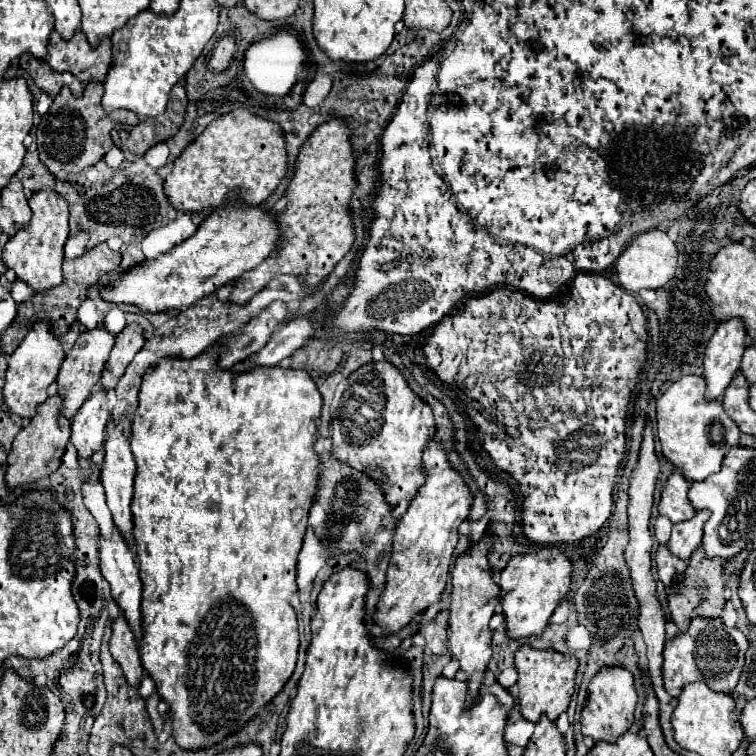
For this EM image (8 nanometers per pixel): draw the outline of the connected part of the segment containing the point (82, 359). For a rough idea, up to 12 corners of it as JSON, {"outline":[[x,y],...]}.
{"outline":[[87,330],[65,356],[57,394],[73,420],[101,380],[115,338]]}

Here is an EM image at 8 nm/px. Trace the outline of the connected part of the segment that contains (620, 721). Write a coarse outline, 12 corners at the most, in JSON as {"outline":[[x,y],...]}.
{"outline":[[625,668],[589,682],[581,732],[615,742],[633,724],[637,692]]}

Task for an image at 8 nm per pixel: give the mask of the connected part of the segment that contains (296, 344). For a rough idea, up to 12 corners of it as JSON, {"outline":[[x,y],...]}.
{"outline":[[309,316],[283,324],[269,344],[233,366],[247,372],[277,366],[307,344],[315,324]]}

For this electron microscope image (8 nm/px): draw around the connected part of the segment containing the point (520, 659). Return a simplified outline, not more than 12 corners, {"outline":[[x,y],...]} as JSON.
{"outline":[[521,646],[519,712],[537,722],[567,710],[577,658]]}

